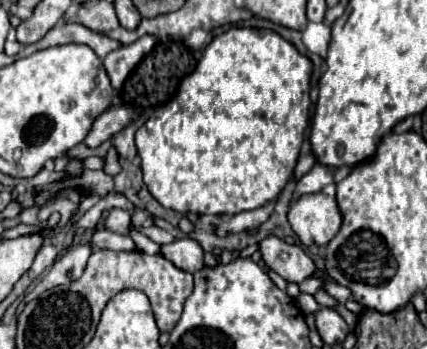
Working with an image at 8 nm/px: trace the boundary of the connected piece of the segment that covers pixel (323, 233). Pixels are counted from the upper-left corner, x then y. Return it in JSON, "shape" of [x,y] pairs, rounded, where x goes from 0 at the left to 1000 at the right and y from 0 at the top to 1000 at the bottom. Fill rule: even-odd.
{"shape":[[[761,553],[705,559],[672,605],[672,633],[710,702],[766,702],[794,662],[799,610]]]}

